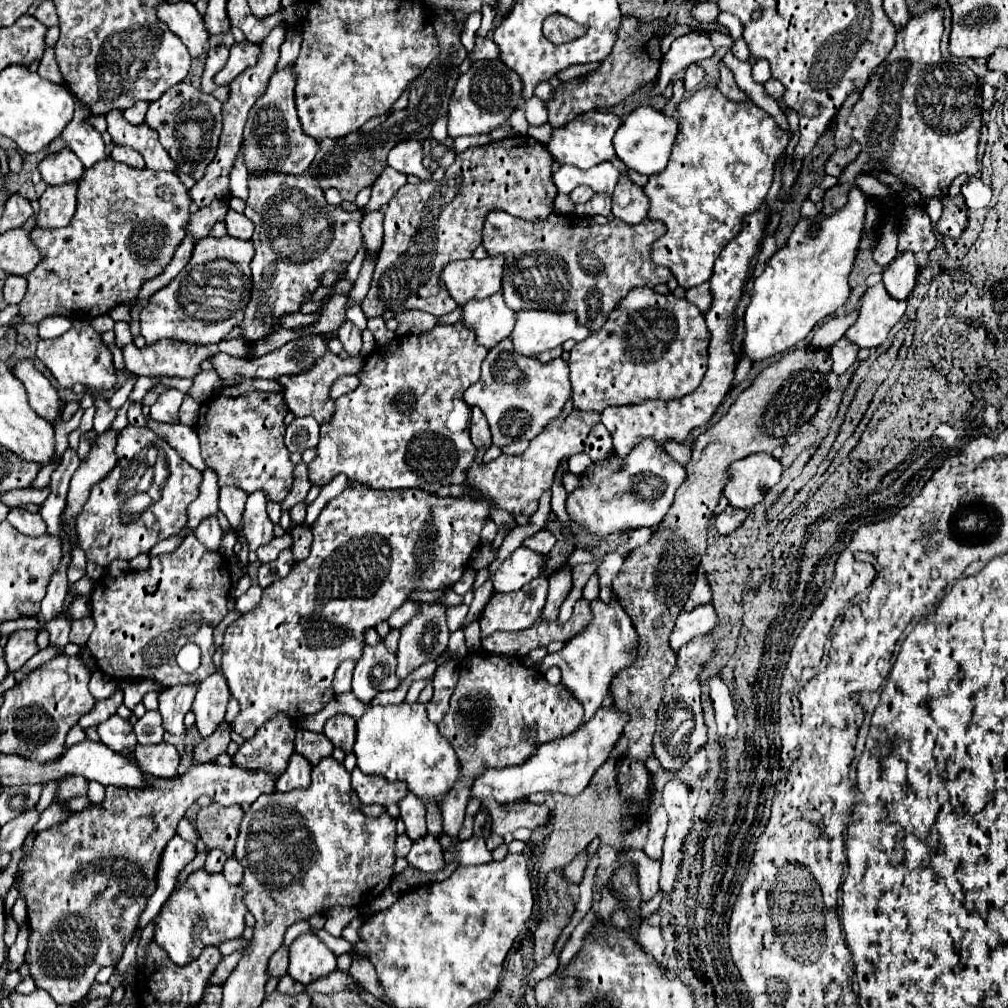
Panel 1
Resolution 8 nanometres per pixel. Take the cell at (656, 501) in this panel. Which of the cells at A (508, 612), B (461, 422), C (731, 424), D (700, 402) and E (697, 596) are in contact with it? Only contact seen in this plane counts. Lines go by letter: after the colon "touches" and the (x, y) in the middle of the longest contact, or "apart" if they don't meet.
A: apart
B: apart
C: touches (674, 497)
D: touches (632, 450)
E: apart

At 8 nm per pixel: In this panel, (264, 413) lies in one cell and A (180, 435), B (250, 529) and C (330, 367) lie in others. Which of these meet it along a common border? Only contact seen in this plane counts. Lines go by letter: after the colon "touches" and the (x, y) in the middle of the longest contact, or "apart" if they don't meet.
A: touches (199, 447)
B: touches (262, 491)
C: touches (284, 401)

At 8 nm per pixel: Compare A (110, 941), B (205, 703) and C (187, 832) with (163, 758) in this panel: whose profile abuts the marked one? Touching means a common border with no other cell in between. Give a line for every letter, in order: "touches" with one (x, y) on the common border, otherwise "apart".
A: touches (166, 778)
B: apart
C: apart

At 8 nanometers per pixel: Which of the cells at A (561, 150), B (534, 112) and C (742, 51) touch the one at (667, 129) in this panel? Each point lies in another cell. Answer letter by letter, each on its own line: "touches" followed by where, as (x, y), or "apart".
A: touches (613, 137)
B: apart
C: apart

